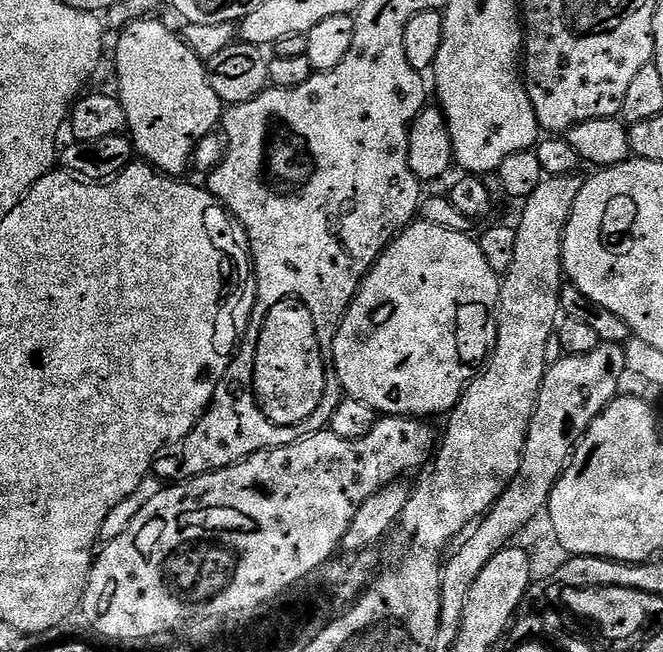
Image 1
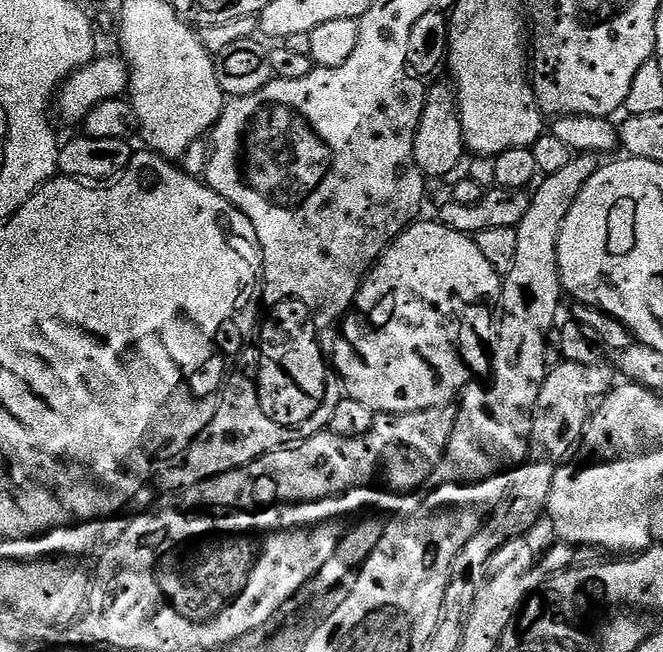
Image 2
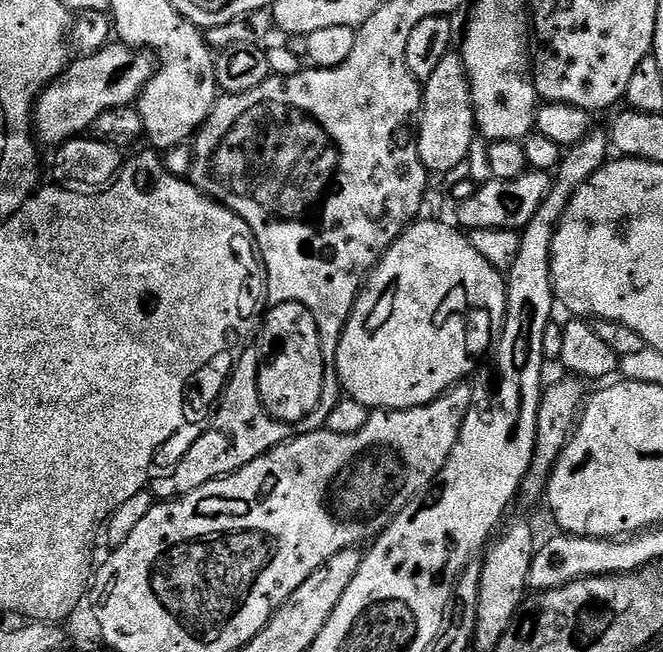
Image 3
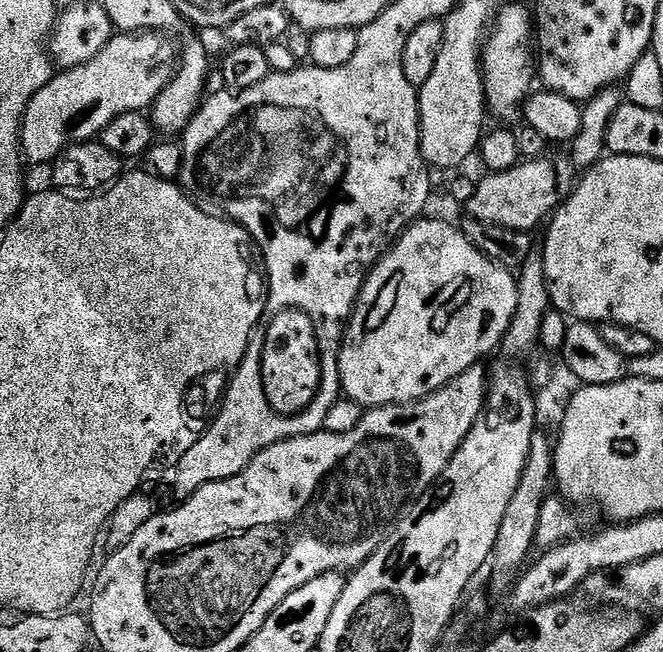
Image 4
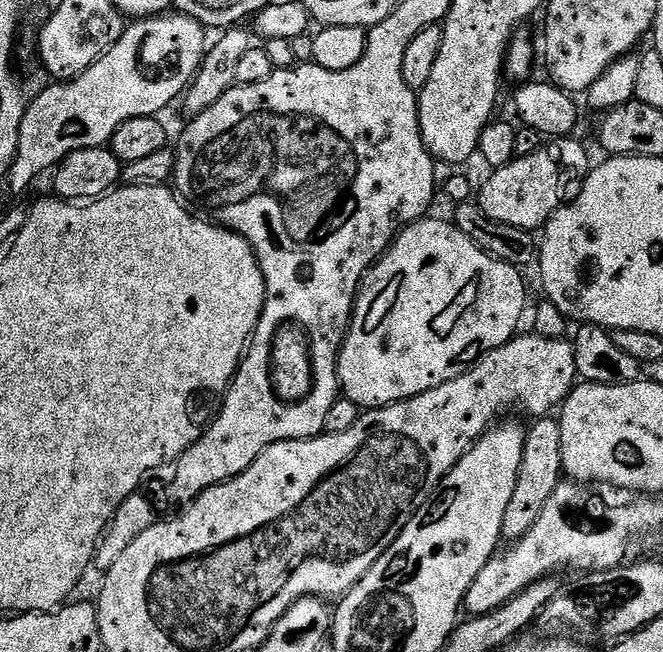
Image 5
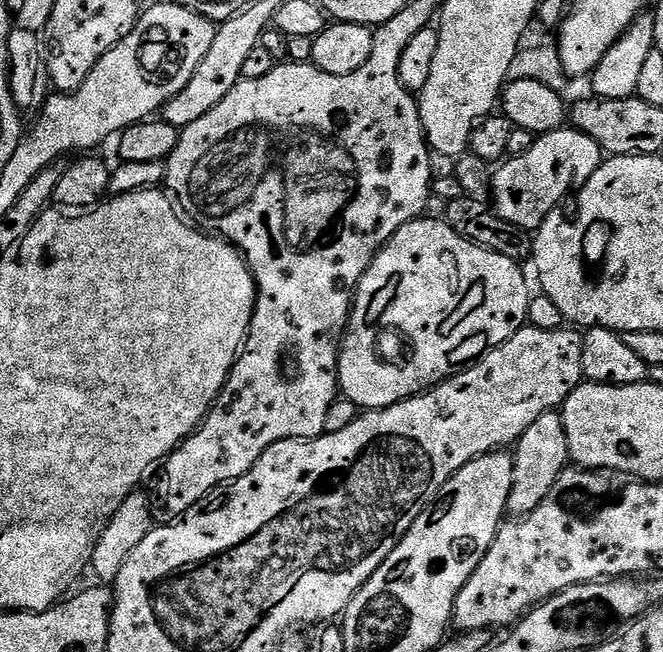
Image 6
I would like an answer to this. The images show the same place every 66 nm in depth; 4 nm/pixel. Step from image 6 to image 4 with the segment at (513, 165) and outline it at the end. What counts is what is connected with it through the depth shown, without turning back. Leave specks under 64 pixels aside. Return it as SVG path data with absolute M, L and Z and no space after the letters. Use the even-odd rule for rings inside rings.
M548 158L524 160L510 170L493 172L485 177L484 181L481 179L477 183L474 198L470 198L466 206L467 215L478 222L531 233L532 228L538 227L540 223L543 225L555 213L562 200L560 172Z

